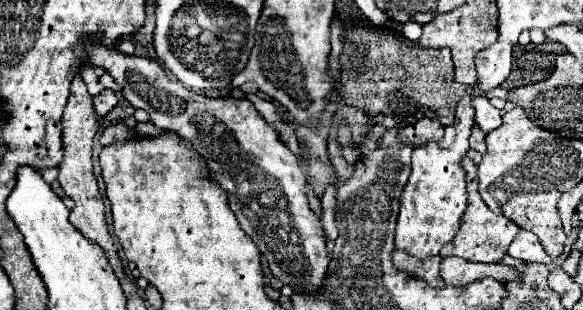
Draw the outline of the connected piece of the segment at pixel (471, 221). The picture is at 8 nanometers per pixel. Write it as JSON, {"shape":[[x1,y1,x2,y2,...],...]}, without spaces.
{"shape":[[464,157,462,165,466,167,466,181,468,181,468,209,466,209,466,215,462,219,458,235,450,243,446,243,442,247,440,257,456,255,456,257,462,257,466,261,498,263,506,255,508,245,512,243,512,239,516,237,516,233,520,231,520,227,514,221,510,221,508,217,496,215,496,213,492,213,488,209,488,205,482,201,482,197,478,193,478,169,476,169,476,165,468,157]]}

